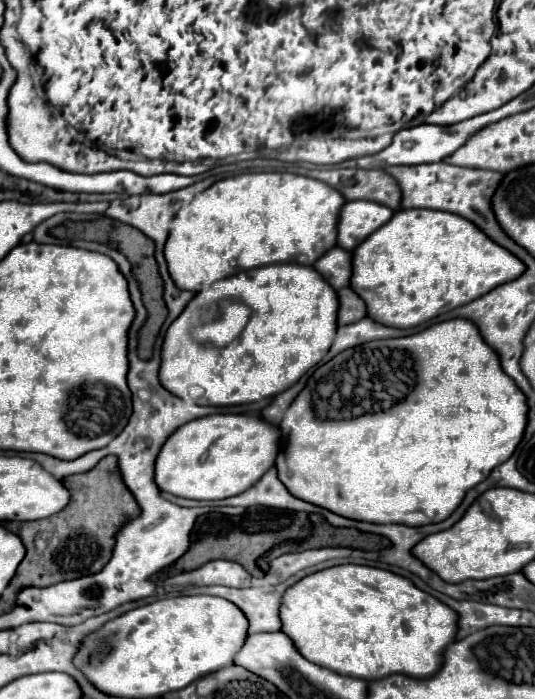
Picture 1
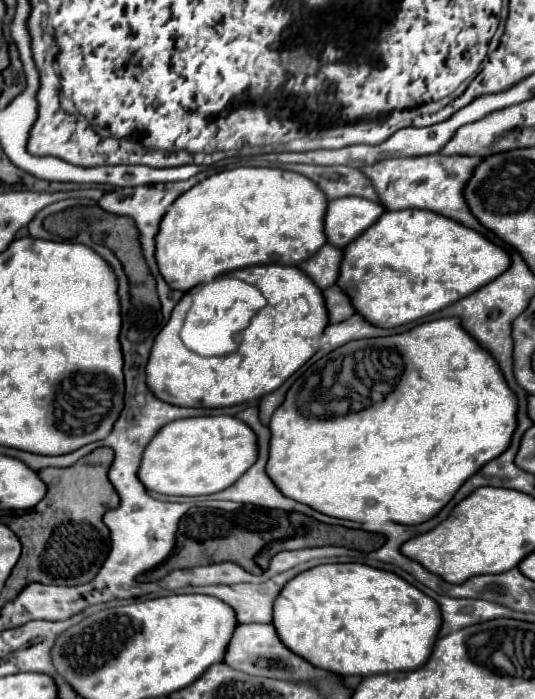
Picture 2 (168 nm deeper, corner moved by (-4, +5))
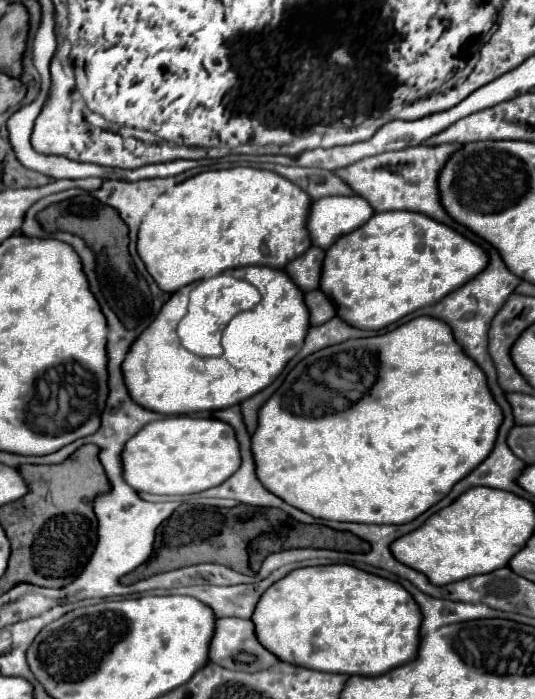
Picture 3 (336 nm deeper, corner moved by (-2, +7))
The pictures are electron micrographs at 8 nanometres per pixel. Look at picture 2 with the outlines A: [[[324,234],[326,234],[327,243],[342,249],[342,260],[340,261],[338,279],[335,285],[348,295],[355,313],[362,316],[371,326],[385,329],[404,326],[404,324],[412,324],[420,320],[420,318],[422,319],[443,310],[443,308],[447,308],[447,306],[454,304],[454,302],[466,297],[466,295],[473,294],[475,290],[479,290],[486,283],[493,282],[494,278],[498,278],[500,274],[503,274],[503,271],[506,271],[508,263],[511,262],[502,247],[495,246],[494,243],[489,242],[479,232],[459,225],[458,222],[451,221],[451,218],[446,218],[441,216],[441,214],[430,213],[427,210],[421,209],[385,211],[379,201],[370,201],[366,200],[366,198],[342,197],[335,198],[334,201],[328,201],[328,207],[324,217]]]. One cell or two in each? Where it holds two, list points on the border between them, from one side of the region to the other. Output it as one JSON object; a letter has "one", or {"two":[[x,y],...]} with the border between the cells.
{"A":{"two":[[385,212],[364,230],[343,249]]}}

